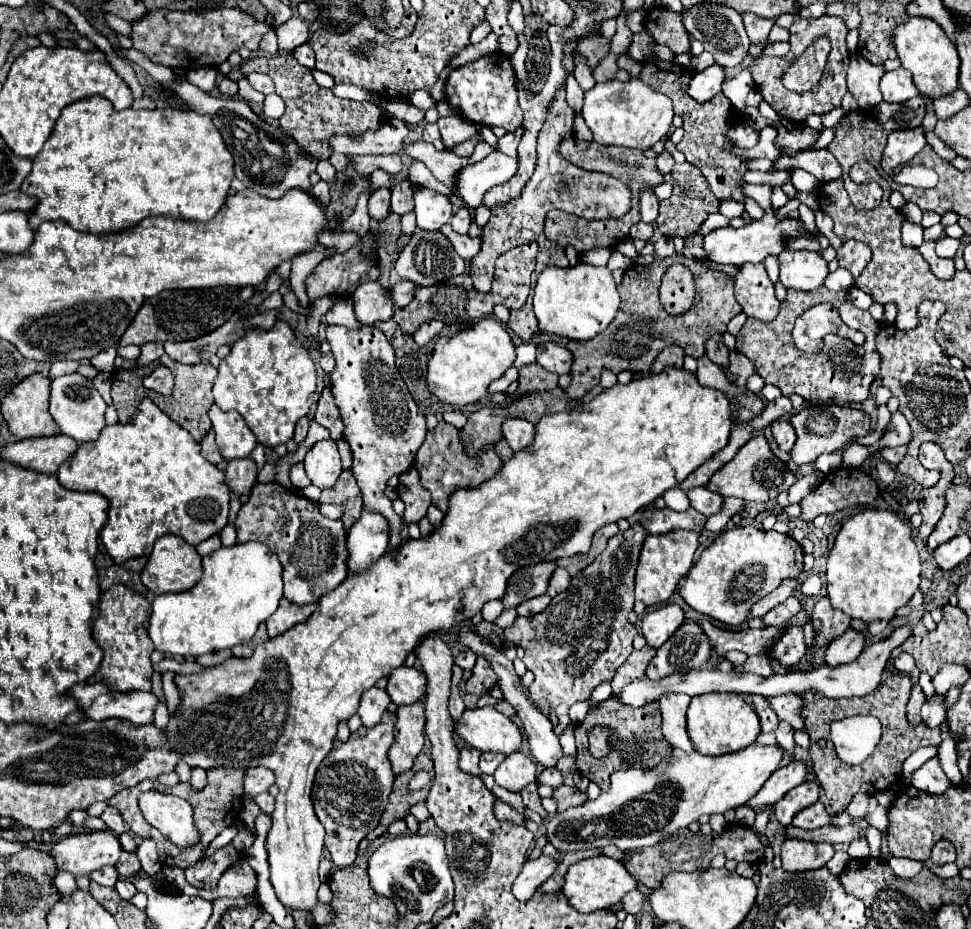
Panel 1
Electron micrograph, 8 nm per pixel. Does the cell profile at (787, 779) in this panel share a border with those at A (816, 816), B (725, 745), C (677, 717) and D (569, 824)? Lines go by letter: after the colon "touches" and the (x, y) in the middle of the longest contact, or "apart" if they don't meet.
A: apart
B: apart
C: apart
D: touches (762, 785)

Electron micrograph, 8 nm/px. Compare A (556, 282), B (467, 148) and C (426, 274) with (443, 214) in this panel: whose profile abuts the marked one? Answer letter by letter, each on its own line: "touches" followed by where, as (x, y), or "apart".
A: apart
B: apart
C: touches (427, 229)

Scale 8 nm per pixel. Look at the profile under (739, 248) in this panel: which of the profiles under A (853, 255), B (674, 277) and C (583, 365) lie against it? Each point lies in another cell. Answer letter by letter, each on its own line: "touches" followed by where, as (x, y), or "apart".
A: apart
B: apart
C: touches (721, 264)

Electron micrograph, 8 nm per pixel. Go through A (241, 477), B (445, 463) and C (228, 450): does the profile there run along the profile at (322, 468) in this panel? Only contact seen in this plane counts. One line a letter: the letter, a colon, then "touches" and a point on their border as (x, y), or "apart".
A: apart
B: apart
C: apart

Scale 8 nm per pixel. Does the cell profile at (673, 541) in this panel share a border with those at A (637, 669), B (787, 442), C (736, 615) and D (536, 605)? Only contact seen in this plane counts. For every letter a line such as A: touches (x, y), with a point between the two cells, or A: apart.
A: apart
B: apart
C: touches (684, 576)
D: apart

